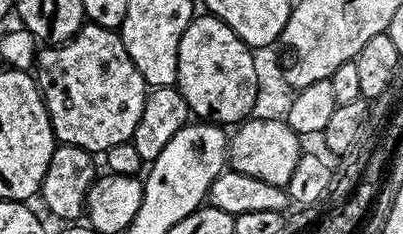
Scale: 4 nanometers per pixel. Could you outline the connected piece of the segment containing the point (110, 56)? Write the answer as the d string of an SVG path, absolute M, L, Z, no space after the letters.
M86 23L65 44L42 48L36 54L35 80L58 142L83 148L92 155L103 155L115 143L132 141L135 127L139 127L139 115L143 115L147 86L135 63L131 63L118 30Z

